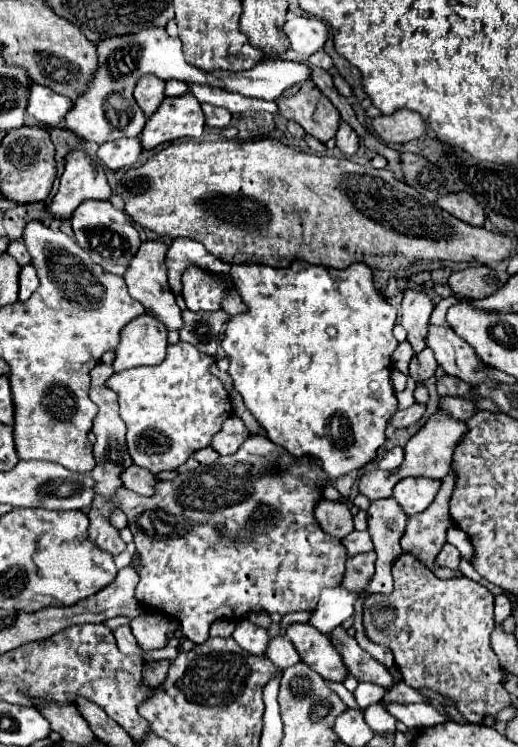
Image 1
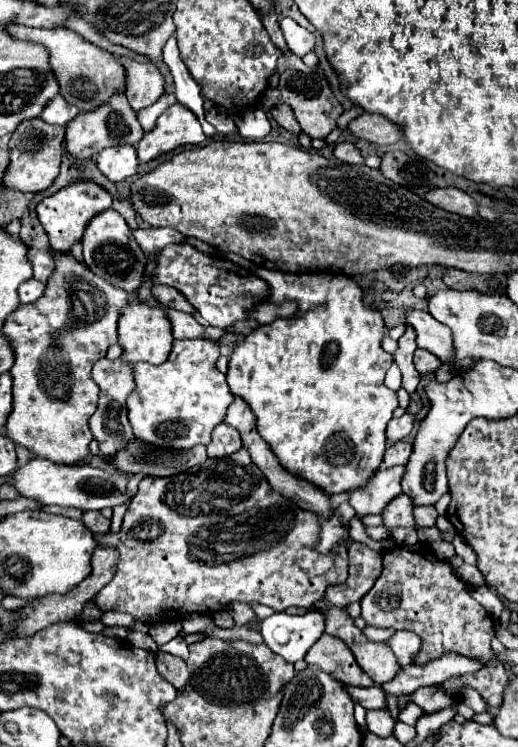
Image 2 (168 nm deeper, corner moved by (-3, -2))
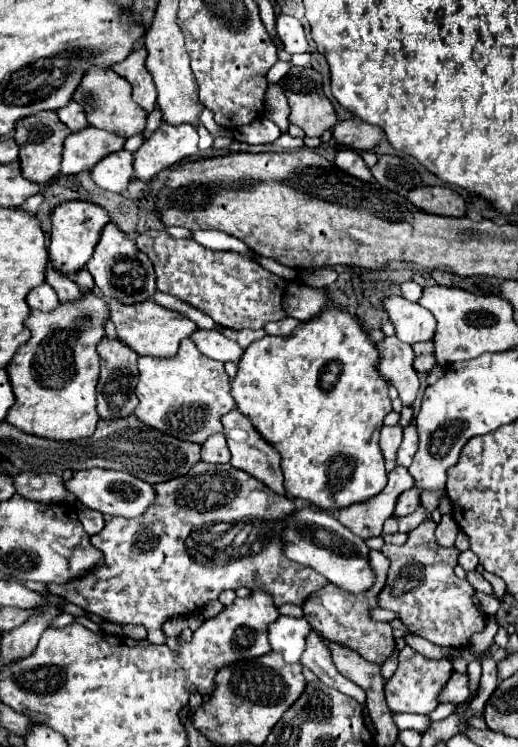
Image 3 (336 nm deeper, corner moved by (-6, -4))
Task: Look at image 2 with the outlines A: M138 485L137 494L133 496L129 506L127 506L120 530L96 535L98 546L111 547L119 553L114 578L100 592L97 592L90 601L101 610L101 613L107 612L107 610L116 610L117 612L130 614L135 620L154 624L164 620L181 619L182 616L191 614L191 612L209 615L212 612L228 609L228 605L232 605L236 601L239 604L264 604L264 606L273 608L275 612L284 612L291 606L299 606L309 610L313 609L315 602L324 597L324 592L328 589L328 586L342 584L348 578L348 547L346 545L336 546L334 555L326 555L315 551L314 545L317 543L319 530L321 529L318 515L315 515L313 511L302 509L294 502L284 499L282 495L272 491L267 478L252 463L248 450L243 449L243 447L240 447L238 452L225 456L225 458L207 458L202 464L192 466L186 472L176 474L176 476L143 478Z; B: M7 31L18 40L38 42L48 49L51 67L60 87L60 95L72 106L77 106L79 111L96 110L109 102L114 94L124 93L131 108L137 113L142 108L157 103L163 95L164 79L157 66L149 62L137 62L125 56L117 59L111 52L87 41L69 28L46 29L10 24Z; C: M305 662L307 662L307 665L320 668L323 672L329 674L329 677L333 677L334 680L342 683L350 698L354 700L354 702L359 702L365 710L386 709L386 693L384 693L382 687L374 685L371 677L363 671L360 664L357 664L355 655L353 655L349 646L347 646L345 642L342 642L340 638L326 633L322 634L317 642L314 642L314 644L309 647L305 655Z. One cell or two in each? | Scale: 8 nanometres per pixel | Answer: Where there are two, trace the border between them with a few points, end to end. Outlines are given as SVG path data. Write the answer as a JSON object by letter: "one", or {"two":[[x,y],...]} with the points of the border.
{"A":"one","B":{"two":[[118,59],[118,62],[125,71],[124,93]]},"C":{"two":[[342,683],[363,687],[371,687],[373,684]]}}

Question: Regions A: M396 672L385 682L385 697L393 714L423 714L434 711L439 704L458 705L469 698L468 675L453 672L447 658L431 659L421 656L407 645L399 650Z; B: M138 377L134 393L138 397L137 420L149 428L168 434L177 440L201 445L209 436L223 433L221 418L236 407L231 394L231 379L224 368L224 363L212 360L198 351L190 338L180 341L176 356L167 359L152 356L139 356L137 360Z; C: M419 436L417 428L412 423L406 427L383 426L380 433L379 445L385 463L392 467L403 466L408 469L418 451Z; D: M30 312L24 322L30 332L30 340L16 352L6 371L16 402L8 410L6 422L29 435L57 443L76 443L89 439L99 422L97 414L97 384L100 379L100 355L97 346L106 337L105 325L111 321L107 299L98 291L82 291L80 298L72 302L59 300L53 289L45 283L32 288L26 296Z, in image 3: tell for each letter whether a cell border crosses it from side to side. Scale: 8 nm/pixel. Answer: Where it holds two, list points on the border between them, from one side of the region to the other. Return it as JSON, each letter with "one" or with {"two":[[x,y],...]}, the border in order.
{"A":{"two":[[453,672],[437,695],[439,703]]},"B":"one","C":{"two":[[404,428],[403,437],[396,451],[394,464]]},"D":{"two":[[60,300],[57,306],[48,310],[31,309]]}}

